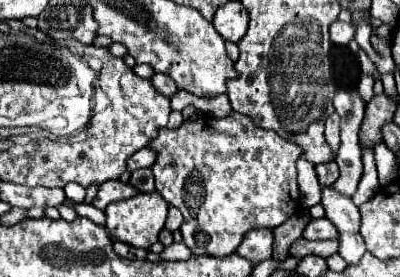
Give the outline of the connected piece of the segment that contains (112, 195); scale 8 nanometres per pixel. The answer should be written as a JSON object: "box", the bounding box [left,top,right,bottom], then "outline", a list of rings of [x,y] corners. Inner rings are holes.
{"box":[93,181,139,209],"outline":[[[107,181],[99,187],[97,191],[97,197],[93,199],[93,205],[97,209],[105,209],[109,203],[113,201],[121,201],[121,199],[127,199],[127,197],[133,197],[137,195],[139,191],[131,185],[131,183],[123,183],[123,181]]]}

